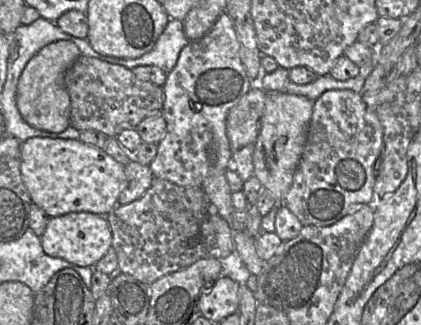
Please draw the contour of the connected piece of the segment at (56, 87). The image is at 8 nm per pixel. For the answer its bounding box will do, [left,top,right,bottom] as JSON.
[16,40,80,132]

